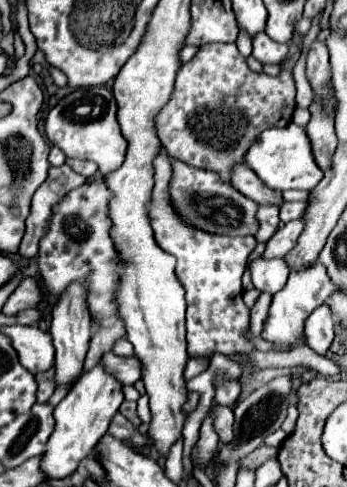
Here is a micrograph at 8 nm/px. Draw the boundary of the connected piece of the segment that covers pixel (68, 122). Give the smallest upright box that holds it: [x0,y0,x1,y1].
[45,85,127,175]

